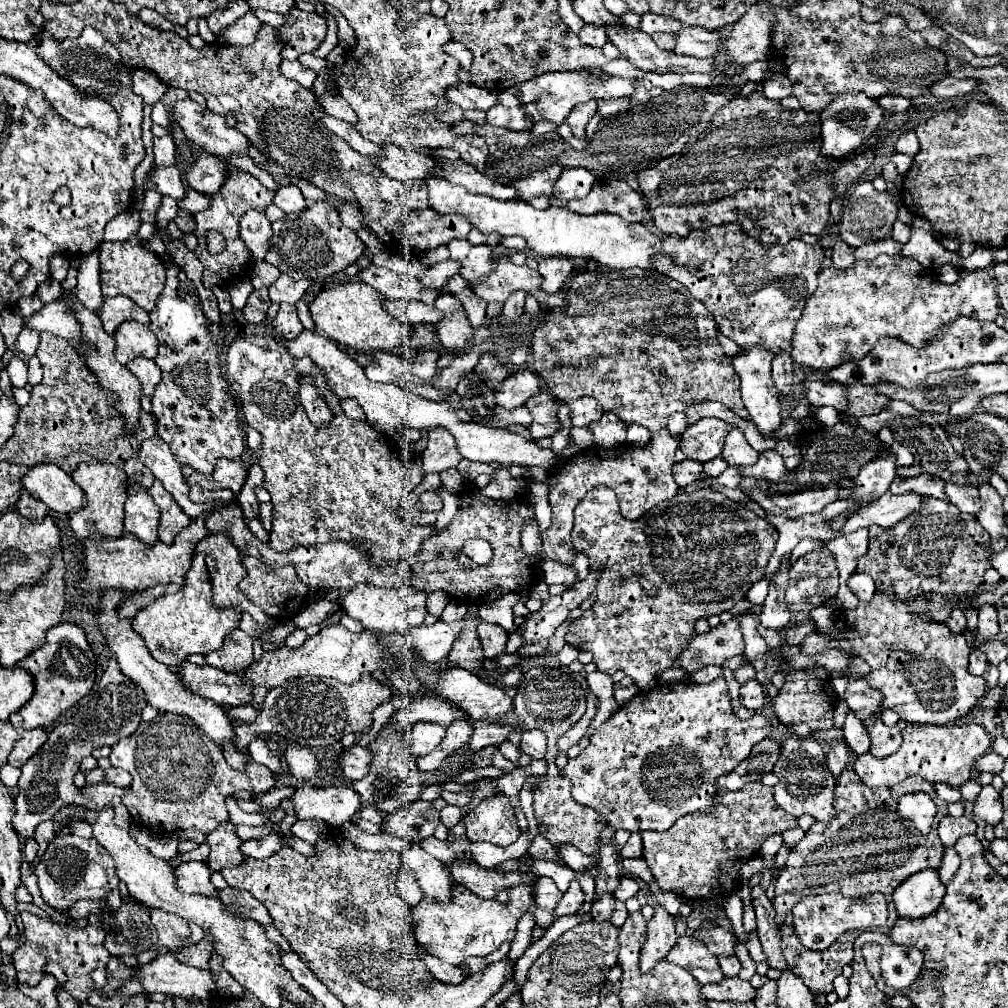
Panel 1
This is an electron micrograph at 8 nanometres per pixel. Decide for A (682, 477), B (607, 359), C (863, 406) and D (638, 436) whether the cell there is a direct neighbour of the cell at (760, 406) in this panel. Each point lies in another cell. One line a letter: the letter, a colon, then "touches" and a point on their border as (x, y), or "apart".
A: apart
B: touches (739, 388)
C: apart
D: apart

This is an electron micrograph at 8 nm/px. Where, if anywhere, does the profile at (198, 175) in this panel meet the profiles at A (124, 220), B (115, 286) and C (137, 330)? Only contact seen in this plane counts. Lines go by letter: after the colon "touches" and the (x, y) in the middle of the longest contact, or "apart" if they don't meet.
A: apart
B: apart
C: apart

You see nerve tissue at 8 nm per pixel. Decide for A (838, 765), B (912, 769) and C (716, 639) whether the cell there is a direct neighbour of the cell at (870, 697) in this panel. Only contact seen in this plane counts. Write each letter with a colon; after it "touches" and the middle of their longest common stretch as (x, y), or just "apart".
A: apart
B: apart
C: apart

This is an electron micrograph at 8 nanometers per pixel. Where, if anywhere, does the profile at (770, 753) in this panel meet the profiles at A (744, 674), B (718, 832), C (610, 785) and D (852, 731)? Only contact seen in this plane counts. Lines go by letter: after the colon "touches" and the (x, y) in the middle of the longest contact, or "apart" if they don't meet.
A: apart
B: touches (740, 787)
C: touches (740, 761)
D: apart

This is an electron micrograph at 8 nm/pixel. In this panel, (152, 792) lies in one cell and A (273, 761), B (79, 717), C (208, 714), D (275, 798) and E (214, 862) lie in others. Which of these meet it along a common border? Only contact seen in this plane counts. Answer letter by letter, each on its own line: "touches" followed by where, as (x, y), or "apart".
A: touches (262, 765)
B: touches (128, 735)
C: touches (210, 738)
D: touches (264, 792)
E: touches (217, 827)

